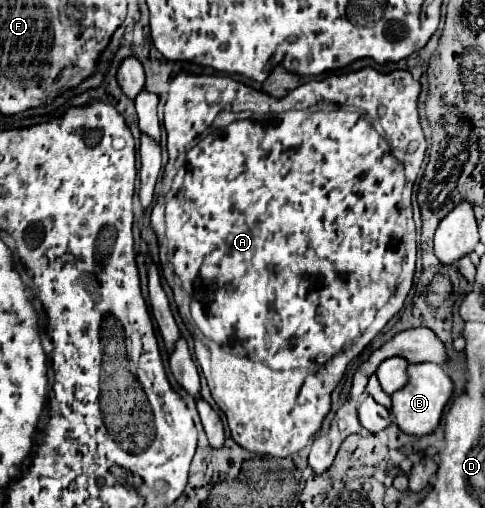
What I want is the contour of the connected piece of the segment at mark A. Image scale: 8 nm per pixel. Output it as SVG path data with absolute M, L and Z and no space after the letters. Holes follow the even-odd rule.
M365 67L365 69L355 71L355 73L345 73L345 75L331 75L331 77L327 77L325 81L316 81L312 79L297 89L289 92L289 95L287 95L285 99L281 99L281 101L277 101L276 98L264 92L258 92L248 85L237 83L237 81L233 81L233 79L229 79L229 77L217 77L217 75L189 75L189 73L181 73L181 75L177 75L177 77L171 81L169 99L167 99L167 103L165 103L163 116L163 126L167 133L169 169L173 169L173 163L175 163L177 155L187 152L187 150L194 146L196 144L196 140L207 129L204 122L207 113L221 113L221 111L229 111L234 108L236 109L236 112L250 111L254 115L256 114L253 119L245 119L245 121L235 121L235 123L231 123L231 125L229 125L229 137L211 135L211 137L203 139L199 145L195 145L195 147L187 153L187 167L185 167L185 169L179 169L179 173L177 173L177 175L175 175L175 179L173 179L173 185L171 185L169 193L165 195L165 199L167 199L167 215L165 215L164 207L157 203L152 207L150 212L150 224L157 236L163 275L165 275L165 279L167 279L169 287L173 289L175 303L179 305L180 316L183 317L183 321L194 339L194 345L205 345L203 342L211 340L217 345L221 345L221 347L227 347L227 349L231 351L231 353L229 353L229 351L211 351L211 353L210 351L195 351L195 355L197 355L198 365L201 367L203 373L205 373L205 377L207 377L207 385L209 385L209 389L211 389L211 395L214 401L221 411L223 411L225 417L227 417L227 423L229 423L229 429L231 429L233 439L235 439L241 447L245 447L245 449L249 449L249 451L257 451L257 453L271 455L271 457L289 457L289 455L295 455L299 449L303 449L303 447L307 445L307 441L311 439L311 435L313 435L313 433L317 433L317 431L321 429L321 423L323 423L325 415L327 415L327 413L329 413L329 409L331 409L331 393L333 393L333 389L337 387L337 383L341 381L341 377L343 377L343 373L345 373L345 367L347 367L347 365L349 365L349 363L351 363L351 361L353 361L353 359L355 359L355 357L365 349L365 345L367 345L367 343L369 343L377 333L380 333L381 329L385 327L385 323L387 323L387 321L389 321L389 319L391 319L391 317L393 317L393 315L403 307L403 301L406 300L407 293L409 293L409 289L411 289L411 285L413 285L413 273L415 273L417 260L416 227L412 212L412 188L421 171L421 166L427 150L427 141L424 136L423 129L421 129L421 125L419 125L419 115L417 115L417 97L419 97L419 93L421 93L421 85L419 85L419 81L415 81L415 79L411 77L411 73L409 73L409 71L393 71L393 73L385 73L385 75L383 75L383 73L379 73L379 71L371 69L371 67ZM319 97L321 97L323 105L333 105L333 107L317 109L317 105L313 105L313 99L317 99L315 103L319 103ZM375 121L383 127L383 131L387 133L387 139L385 139L385 137L381 137L381 133L377 133L377 123L375 123ZM295 367L307 367L307 369L309 369L302 386L301 379L303 379L303 369L297 369L297 371L275 371L275 369L295 369Z

